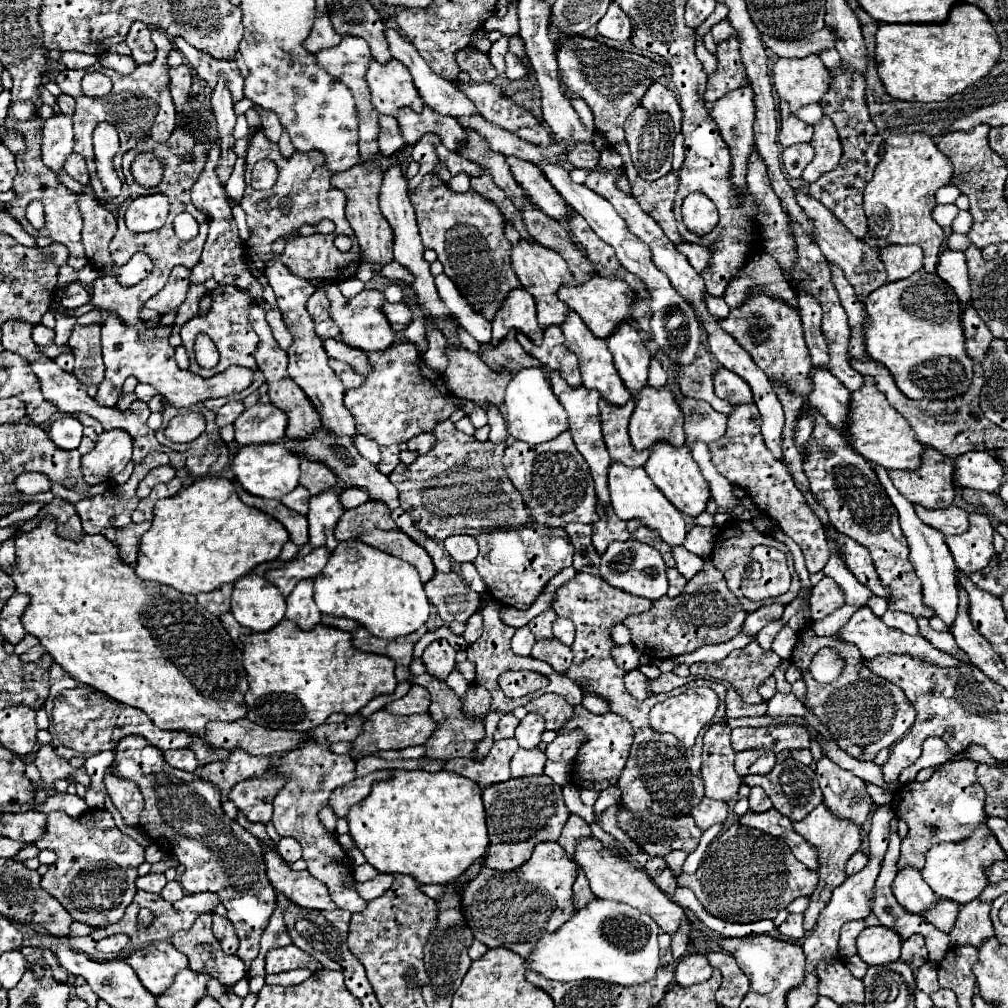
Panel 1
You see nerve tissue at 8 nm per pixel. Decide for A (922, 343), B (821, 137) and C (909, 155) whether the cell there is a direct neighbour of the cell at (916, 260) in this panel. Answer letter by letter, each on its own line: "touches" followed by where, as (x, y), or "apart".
A: touches (907, 277)
B: apart
C: touches (917, 246)

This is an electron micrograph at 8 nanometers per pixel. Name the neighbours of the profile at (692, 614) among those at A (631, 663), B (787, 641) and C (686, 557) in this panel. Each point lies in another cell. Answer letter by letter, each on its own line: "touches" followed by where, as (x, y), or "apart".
A: touches (636, 647)
B: apart
C: touches (697, 572)

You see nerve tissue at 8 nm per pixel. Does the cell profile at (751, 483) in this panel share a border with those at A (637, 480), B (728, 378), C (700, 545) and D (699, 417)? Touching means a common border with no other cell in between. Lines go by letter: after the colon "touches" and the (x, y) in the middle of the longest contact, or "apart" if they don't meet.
A: apart
B: touches (743, 403)
C: apart
D: touches (723, 435)

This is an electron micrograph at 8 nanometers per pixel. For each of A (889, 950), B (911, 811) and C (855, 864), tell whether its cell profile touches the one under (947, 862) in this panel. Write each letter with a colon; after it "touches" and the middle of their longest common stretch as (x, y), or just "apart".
A: apart
B: touches (949, 841)
C: apart

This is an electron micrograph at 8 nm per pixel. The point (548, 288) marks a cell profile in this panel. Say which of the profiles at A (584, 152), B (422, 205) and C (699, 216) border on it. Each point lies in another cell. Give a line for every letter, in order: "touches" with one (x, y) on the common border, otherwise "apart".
A: apart
B: touches (509, 254)
C: apart

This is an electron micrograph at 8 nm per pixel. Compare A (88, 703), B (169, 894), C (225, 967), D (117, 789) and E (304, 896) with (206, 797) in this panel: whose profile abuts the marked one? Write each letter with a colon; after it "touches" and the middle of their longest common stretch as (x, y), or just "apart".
A: touches (142, 737)
B: touches (182, 886)
C: touches (242, 960)
D: touches (138, 789)
E: touches (265, 870)

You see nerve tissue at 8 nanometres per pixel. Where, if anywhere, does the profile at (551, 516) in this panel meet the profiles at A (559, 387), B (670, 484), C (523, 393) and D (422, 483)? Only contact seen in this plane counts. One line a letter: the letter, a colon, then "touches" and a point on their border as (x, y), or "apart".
A: touches (585, 462)
B: apart
C: touches (542, 442)
D: touches (510, 480)

